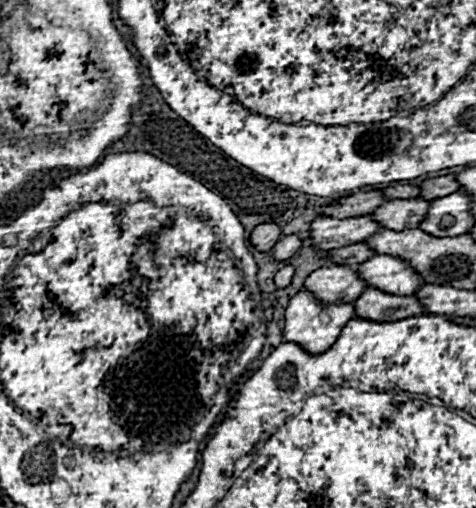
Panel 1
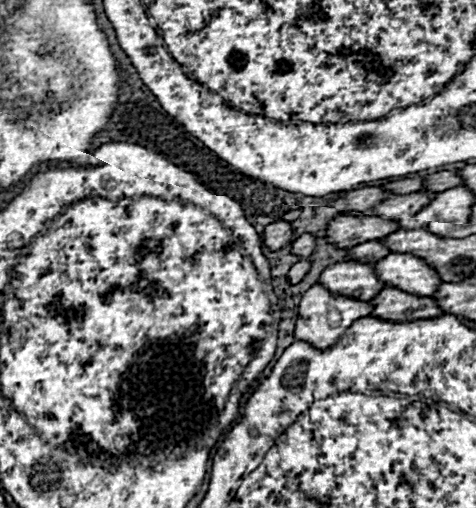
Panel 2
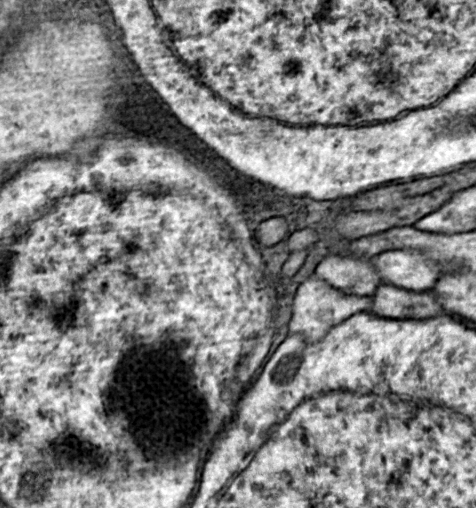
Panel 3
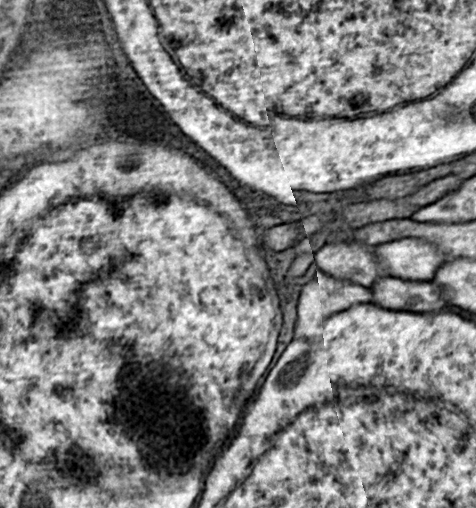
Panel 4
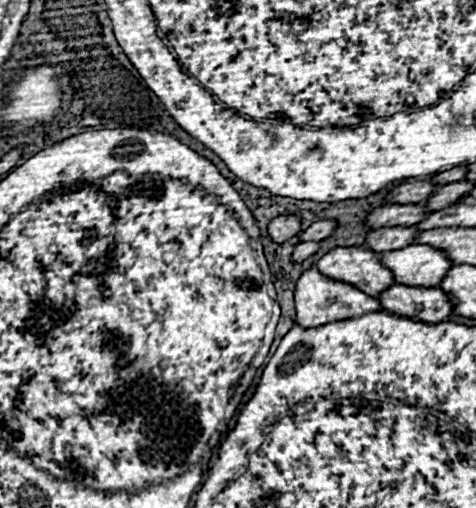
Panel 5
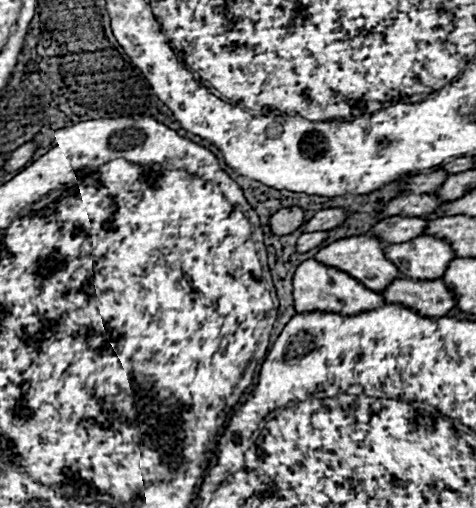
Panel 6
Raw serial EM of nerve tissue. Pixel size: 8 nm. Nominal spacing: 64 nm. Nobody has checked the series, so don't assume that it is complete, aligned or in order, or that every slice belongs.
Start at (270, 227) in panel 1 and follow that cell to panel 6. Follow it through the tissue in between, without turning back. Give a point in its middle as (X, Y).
(287, 220)

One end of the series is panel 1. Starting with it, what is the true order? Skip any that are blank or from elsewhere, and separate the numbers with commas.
1, 2, 3, 4, 5, 6

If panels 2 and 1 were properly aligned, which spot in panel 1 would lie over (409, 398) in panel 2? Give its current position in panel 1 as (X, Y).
(400, 396)

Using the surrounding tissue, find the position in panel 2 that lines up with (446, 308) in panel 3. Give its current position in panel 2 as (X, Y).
(455, 310)

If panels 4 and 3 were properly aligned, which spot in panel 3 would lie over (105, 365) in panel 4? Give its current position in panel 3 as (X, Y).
(102, 357)

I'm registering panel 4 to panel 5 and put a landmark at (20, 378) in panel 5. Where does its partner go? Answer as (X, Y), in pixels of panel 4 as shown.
(23, 386)

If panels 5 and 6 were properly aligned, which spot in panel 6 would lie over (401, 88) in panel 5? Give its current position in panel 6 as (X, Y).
(399, 81)

